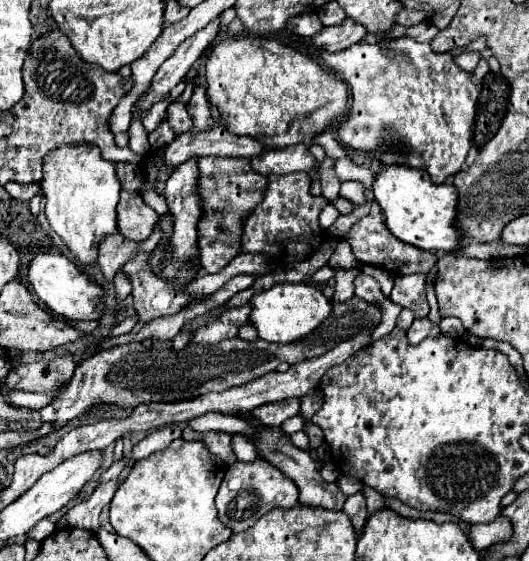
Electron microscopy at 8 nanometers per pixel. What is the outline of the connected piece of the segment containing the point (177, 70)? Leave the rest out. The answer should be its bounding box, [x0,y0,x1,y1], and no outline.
[141,17,221,113]

